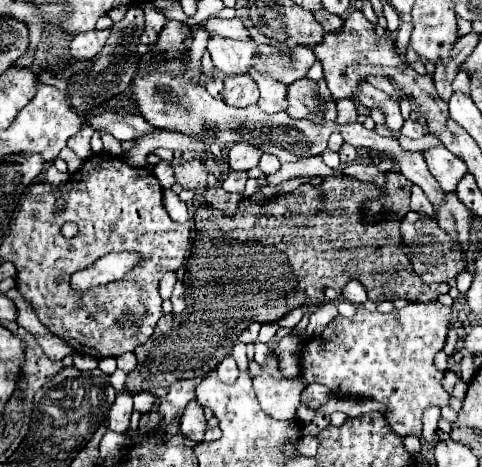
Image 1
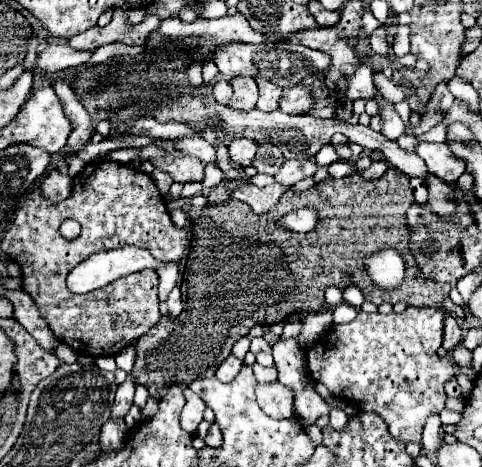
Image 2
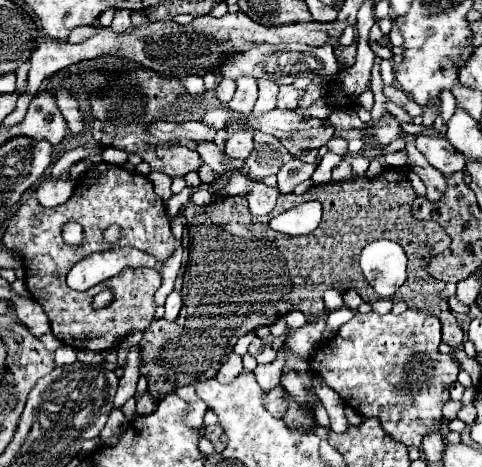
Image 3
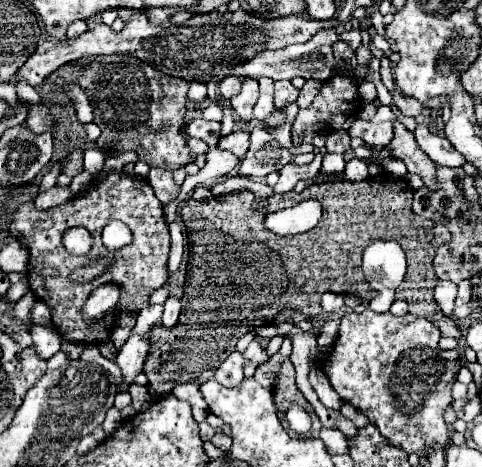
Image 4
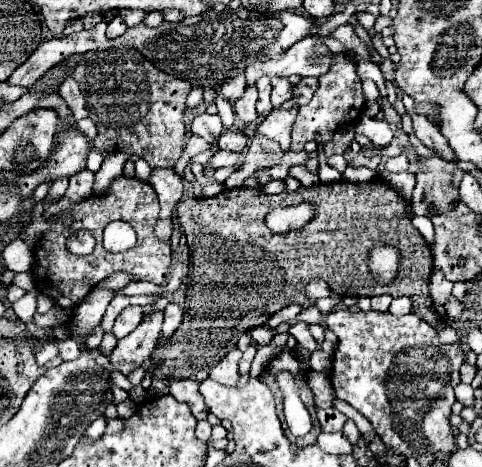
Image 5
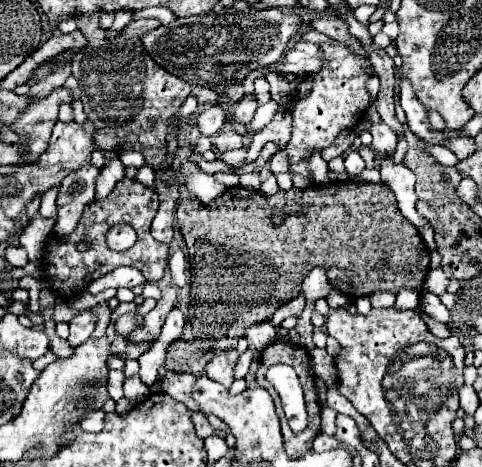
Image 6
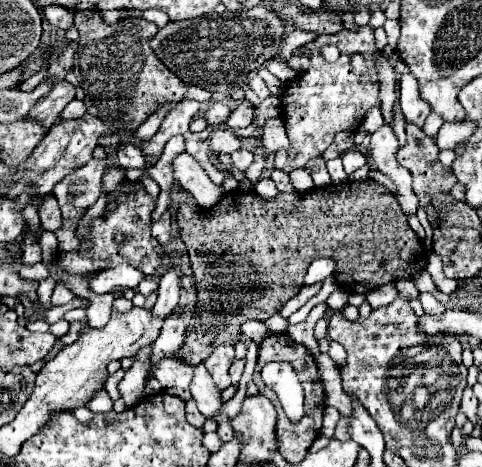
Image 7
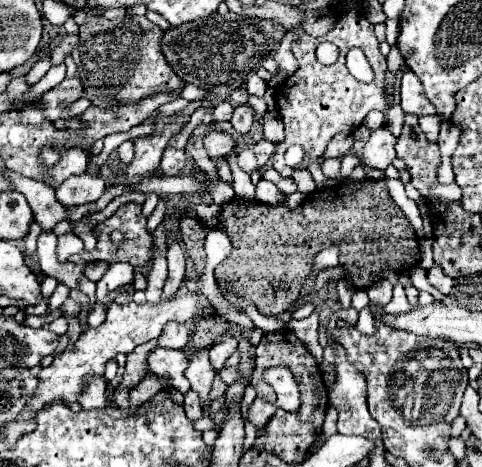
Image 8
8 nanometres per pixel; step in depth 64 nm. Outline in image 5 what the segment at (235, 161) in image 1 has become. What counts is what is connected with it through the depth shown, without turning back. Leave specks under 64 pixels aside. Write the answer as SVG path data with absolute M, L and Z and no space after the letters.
M226 130L218 138L218 148L232 150L232 152L242 152L244 146L246 146L246 142L248 142L248 138L242 132L238 132L238 130Z

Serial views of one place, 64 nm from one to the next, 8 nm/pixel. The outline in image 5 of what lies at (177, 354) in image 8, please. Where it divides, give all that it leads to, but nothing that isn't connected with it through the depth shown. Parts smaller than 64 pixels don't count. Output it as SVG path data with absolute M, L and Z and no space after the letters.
M172 380L170 382L170 394L180 400L180 402L186 402L194 414L194 418L198 420L204 420L206 418L206 406L204 406L204 400L200 398L200 392L198 392L198 382L194 380Z

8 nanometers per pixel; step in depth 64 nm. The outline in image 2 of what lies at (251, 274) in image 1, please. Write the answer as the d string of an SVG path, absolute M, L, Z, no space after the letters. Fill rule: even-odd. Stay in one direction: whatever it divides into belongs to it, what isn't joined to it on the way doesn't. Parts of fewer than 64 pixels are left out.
M388 168L386 174L378 180L364 180L358 172L342 180L326 180L314 184L310 190L296 194L292 190L284 192L278 206L268 214L256 216L246 202L228 200L222 204L208 204L204 208L188 208L188 220L192 226L192 240L190 240L190 254L186 262L186 270L182 276L182 296L184 296L184 312L174 318L160 318L138 342L136 342L136 362L132 368L132 376L138 384L146 384L150 396L156 398L158 392L166 392L172 384L192 384L198 378L212 378L216 368L222 360L230 354L234 340L246 336L254 326L276 324L282 322L292 312L298 314L312 314L324 308L324 290L328 286L336 286L340 290L348 286L358 286L366 300L374 304L382 302L406 302L408 306L432 306L444 312L444 342L442 346L450 352L454 346L462 342L462 330L456 324L456 318L442 306L442 300L448 296L450 286L432 282L424 278L416 264L416 256L410 250L410 236L412 228L408 228L406 211L414 202L414 192L410 188L410 178L396 170ZM300 206L314 206L320 212L320 220L312 232L294 234L288 230L280 230L274 222L300 208ZM370 244L392 244L396 250L404 254L408 262L408 282L404 282L396 292L380 292L372 288L368 274L362 266L364 256L370 252Z

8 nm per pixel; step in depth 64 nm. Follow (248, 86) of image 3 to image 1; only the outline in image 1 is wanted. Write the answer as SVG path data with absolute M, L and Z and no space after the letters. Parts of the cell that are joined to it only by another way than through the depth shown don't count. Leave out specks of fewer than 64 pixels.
M228 76L224 80L224 102L238 106L238 108L246 108L248 104L256 104L256 82L248 76Z

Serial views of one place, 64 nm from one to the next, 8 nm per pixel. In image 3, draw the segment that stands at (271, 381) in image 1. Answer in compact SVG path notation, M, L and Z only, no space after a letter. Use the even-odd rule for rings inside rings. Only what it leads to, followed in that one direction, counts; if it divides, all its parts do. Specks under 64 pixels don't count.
M406 310L400 316L356 312L332 340L316 348L310 368L364 418L376 416L392 440L420 448L424 436L442 424L442 406L450 400L450 386L460 372L458 360L442 354L438 346L440 322L436 316L418 310ZM282 386L272 388L270 392L266 392L266 408L268 408L268 412L272 412L272 416L276 416L276 418L282 418L284 412L286 412L286 402L282 400L282 394L284 394Z

